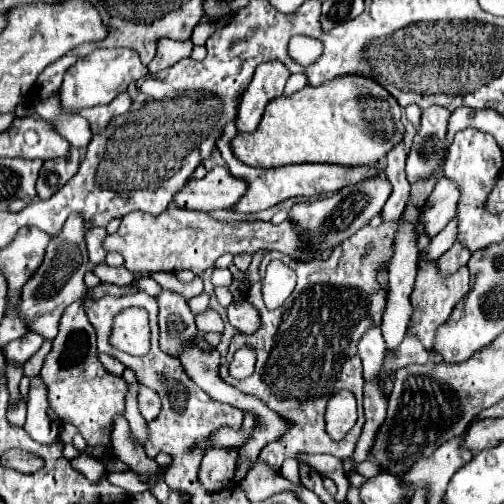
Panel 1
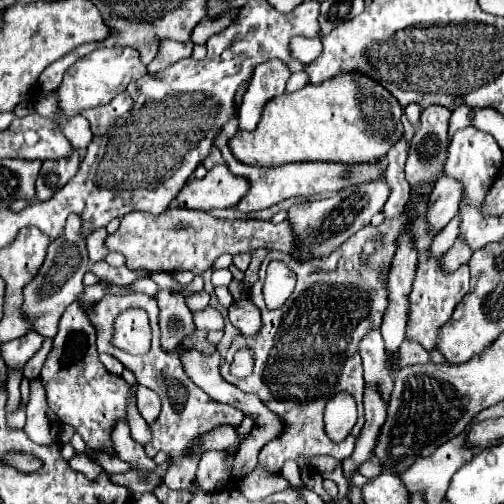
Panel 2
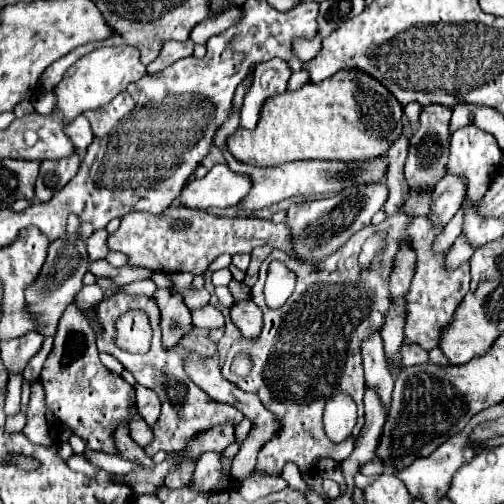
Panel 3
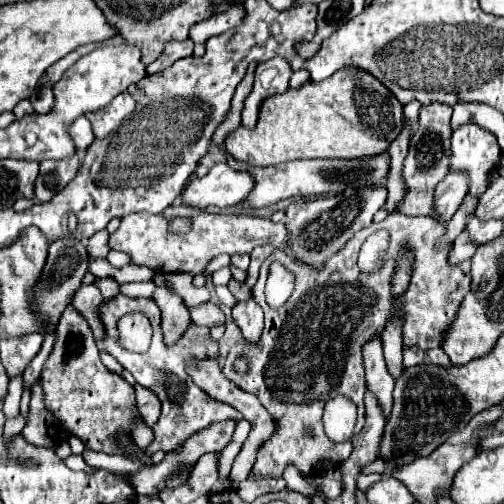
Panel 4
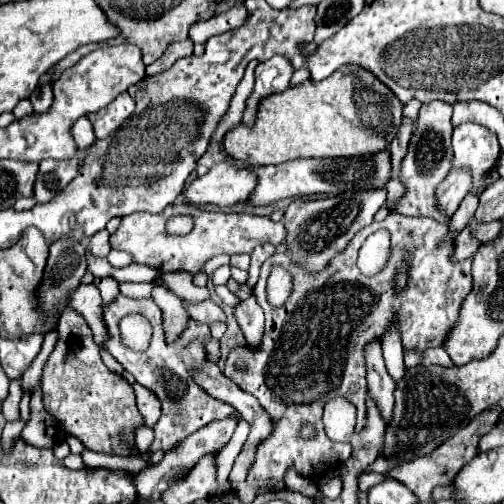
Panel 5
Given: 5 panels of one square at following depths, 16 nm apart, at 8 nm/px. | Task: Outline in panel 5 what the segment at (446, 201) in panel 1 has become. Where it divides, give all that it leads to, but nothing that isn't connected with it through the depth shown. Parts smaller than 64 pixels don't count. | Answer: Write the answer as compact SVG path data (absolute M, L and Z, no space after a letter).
M468 168L452 170L446 176L444 184L440 184L440 190L438 190L440 208L444 208L444 212L448 212L448 216L454 214L458 204L470 190L472 190L472 172Z

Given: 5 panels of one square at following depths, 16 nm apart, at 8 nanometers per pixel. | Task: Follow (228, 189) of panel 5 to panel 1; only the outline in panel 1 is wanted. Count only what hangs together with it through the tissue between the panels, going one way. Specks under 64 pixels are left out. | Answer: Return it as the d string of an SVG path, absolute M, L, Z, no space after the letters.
M214 166L202 180L188 180L186 186L176 194L176 206L188 210L210 212L216 208L234 206L244 192L248 182L234 176L226 166Z

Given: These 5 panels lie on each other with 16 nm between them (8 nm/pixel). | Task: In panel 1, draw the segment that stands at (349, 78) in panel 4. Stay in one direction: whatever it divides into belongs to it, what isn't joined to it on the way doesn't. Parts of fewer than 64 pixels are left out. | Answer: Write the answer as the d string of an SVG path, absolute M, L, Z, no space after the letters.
M350 74L338 76L320 86L304 86L302 90L290 96L278 96L268 102L262 120L254 132L238 132L232 140L232 152L240 158L240 162L248 166L276 168L284 164L300 164L300 162L334 162L334 164L378 164L390 152L392 144L398 144L404 138L404 126L400 122L402 108L396 104L394 96L388 94L374 80Z

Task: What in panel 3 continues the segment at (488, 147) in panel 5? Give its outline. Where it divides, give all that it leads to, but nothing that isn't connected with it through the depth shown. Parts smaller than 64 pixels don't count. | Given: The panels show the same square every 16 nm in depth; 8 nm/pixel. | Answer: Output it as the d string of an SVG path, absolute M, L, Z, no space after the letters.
M468 124L464 128L458 128L452 134L452 144L450 144L450 162L448 162L448 172L450 174L462 174L468 180L468 192L466 196L470 196L476 204L480 202L480 198L484 196L484 192L490 186L490 176L498 170L502 160L502 152L500 146L496 142L496 138L490 132L480 130L474 124Z

